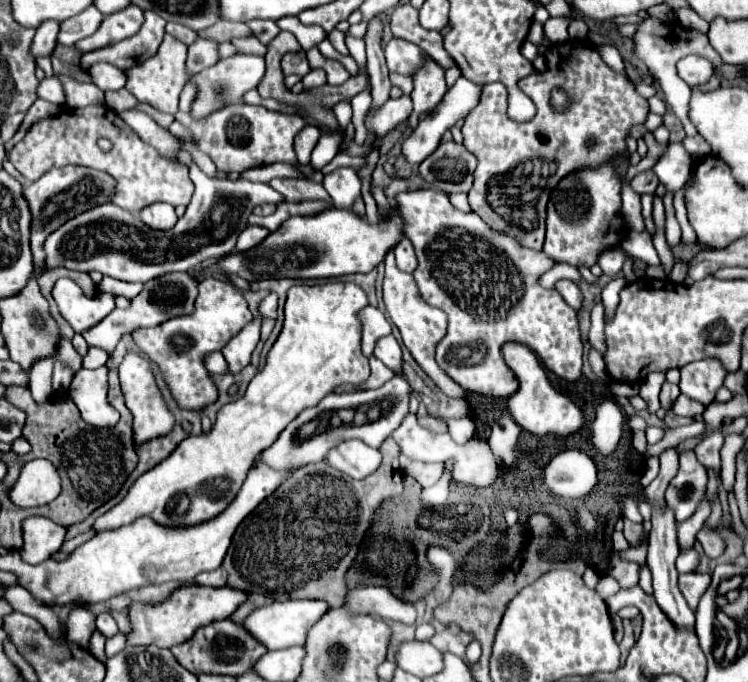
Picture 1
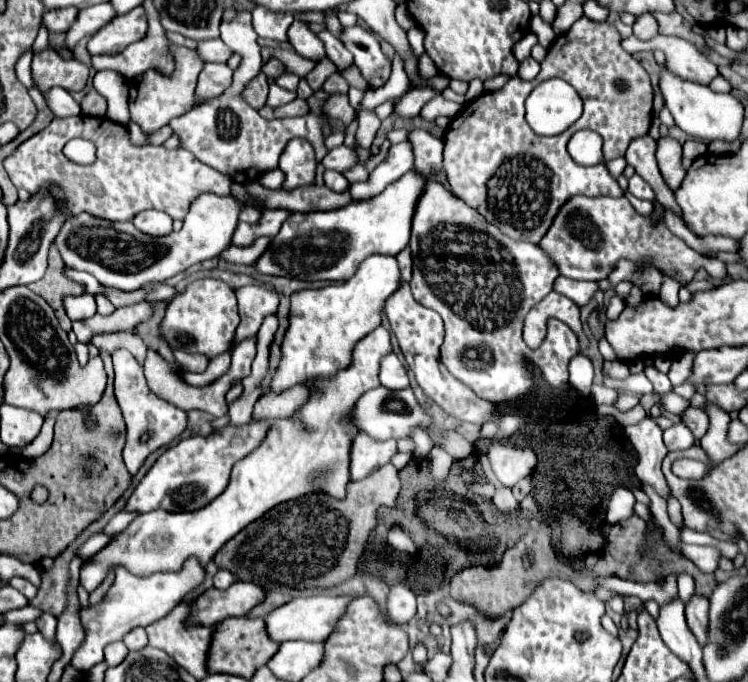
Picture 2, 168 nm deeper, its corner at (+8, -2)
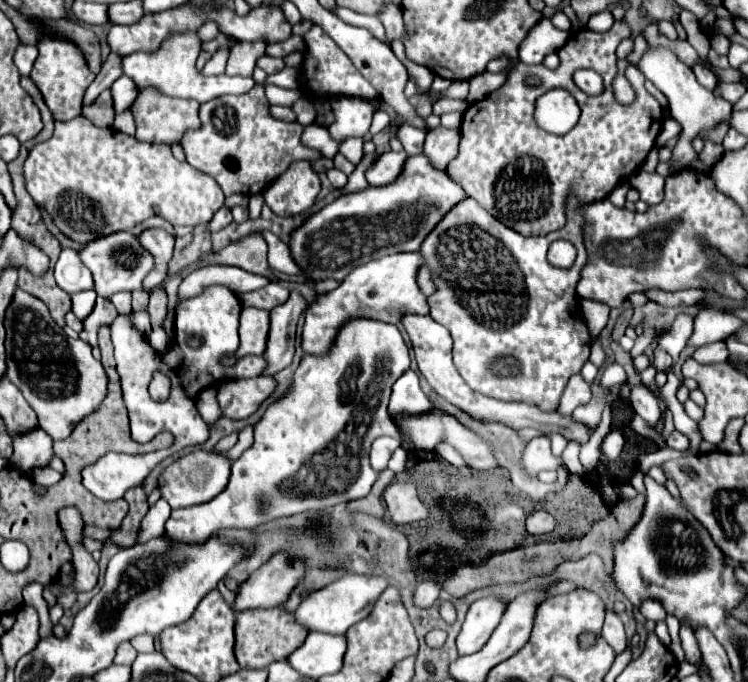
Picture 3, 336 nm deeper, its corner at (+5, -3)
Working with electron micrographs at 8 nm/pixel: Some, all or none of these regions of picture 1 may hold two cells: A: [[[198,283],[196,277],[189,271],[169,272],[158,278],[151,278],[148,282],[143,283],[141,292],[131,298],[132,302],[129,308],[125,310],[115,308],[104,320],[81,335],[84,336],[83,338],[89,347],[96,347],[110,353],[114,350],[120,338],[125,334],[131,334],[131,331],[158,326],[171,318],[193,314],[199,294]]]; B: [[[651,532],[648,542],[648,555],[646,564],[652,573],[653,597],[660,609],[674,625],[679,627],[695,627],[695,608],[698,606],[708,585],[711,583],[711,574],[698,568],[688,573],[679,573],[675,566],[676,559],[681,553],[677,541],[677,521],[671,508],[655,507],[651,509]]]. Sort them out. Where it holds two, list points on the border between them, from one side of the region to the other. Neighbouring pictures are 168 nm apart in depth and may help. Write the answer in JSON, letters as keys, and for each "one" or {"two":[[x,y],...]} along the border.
{"A":"one","B":{"two":[[679,573],[677,576],[677,588],[693,611]]}}

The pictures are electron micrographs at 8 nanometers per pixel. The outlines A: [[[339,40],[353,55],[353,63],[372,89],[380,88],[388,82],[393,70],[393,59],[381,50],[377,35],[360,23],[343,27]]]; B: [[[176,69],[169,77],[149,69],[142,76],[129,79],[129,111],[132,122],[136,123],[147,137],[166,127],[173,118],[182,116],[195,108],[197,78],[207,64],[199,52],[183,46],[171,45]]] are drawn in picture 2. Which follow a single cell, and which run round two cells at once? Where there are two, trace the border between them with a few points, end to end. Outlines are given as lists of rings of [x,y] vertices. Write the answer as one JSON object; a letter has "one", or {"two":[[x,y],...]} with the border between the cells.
{"A":"one","B":"one"}

